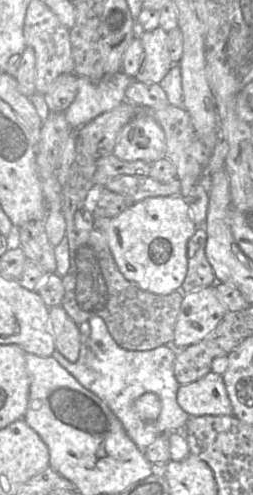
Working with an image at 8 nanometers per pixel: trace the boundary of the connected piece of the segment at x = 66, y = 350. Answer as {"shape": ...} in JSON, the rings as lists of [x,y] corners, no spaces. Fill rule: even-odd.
{"shape":[[[60,305],[48,308],[55,349],[69,361],[76,362],[79,359],[81,348],[78,324],[69,317]]]}

